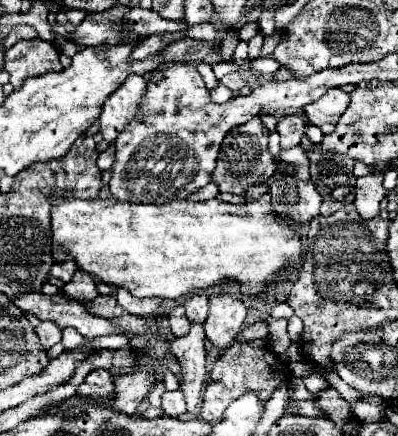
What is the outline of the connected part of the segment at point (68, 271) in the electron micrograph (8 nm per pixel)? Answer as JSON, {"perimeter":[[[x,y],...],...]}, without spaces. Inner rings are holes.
{"perimeter":[[[66,259],[64,263],[54,263],[52,269],[50,269],[50,275],[62,279],[64,283],[68,283],[76,271],[78,271],[76,263],[72,263],[72,259]]]}

